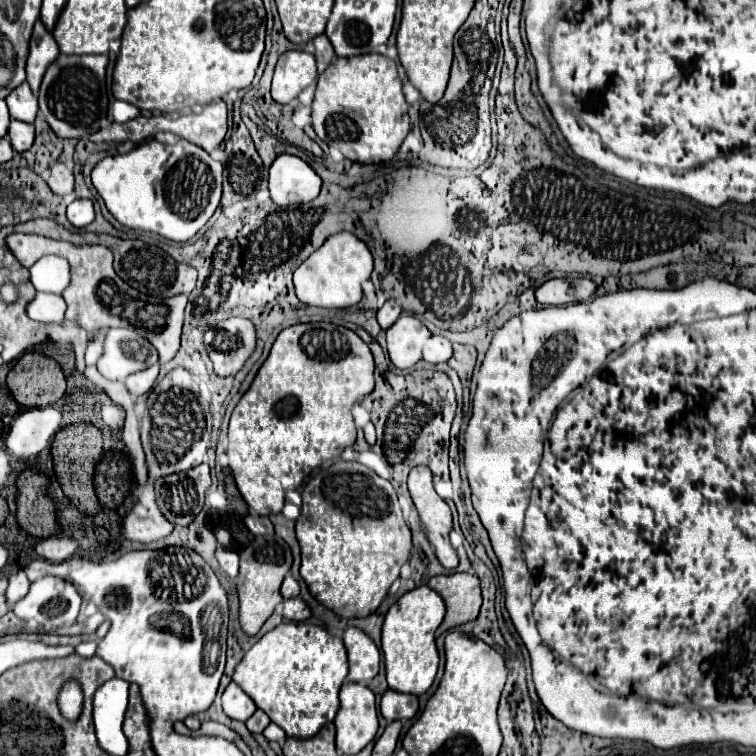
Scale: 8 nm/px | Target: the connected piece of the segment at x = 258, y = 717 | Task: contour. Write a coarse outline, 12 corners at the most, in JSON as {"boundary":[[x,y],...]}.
{"boundary":[[256,710],[246,726],[252,734],[262,732],[268,724],[268,718],[262,710]]}

